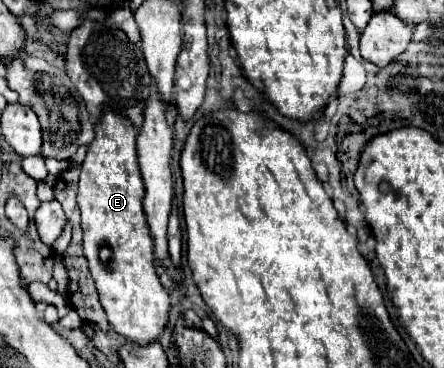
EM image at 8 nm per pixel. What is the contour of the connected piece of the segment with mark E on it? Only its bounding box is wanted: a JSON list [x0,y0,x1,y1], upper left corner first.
[78,107,170,345]

